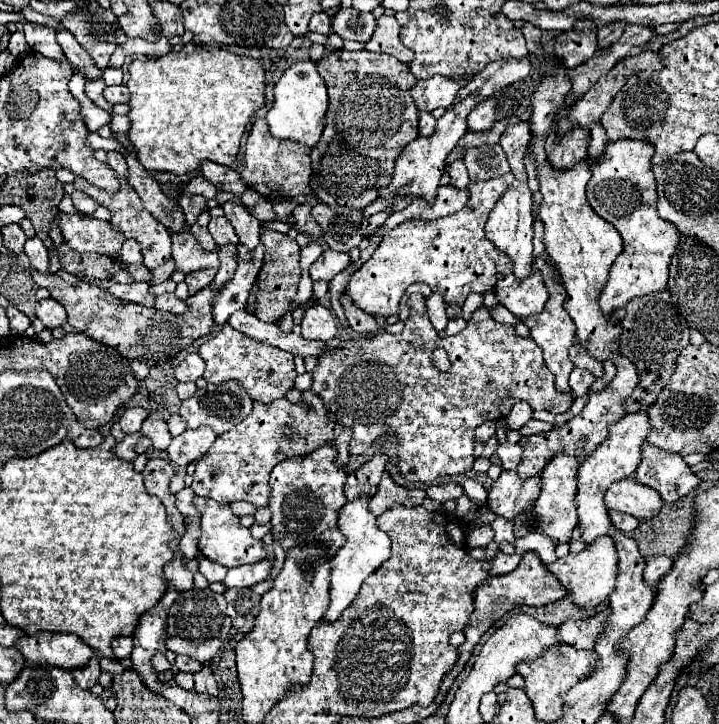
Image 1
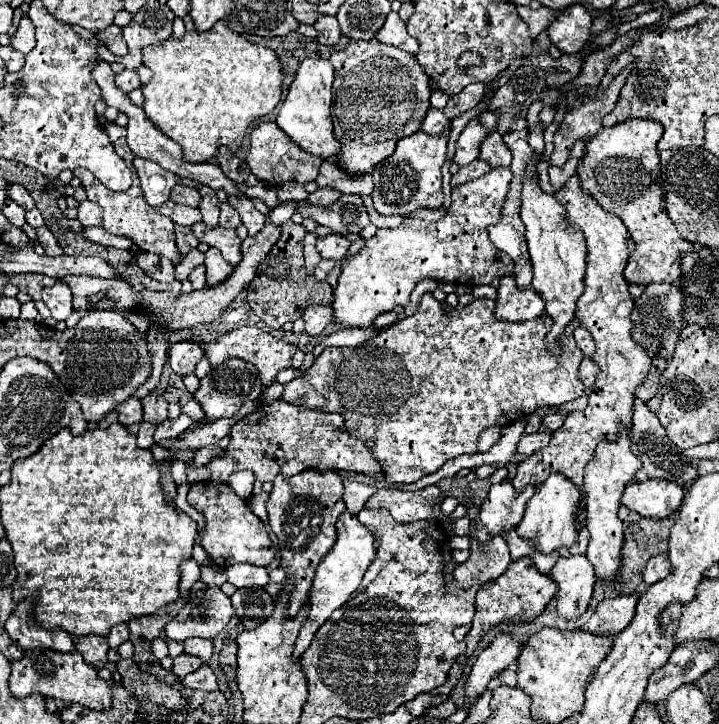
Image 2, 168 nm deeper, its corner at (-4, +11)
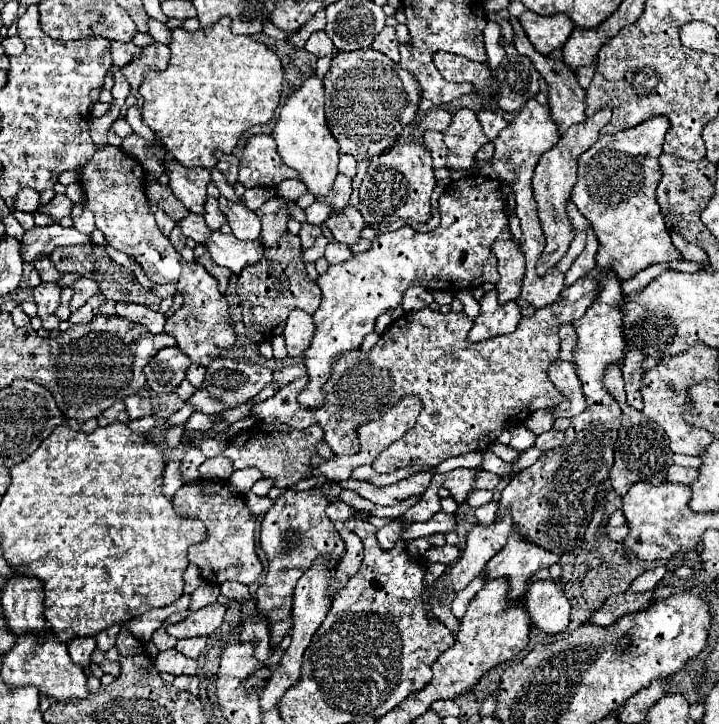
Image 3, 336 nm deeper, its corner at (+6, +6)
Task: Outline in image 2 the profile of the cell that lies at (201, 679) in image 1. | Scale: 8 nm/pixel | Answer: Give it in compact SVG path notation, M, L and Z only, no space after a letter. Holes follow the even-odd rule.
M201 666L199 670L187 674L181 678L183 686L189 686L189 688L197 688L197 690L217 690L217 678L213 674L213 670L209 666Z

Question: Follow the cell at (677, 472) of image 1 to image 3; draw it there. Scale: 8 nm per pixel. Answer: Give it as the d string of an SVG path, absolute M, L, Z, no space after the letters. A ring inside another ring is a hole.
M617 365L609 367L603 381L605 381L605 387L609 389L609 393L617 399L619 407L623 409L623 421L621 421L621 427L619 427L619 437L615 441L615 465L613 465L611 477L609 477L611 487L623 497L629 491L629 485L633 485L633 483L639 483L639 481L649 481L651 485L665 483L667 465L671 463L669 459L673 457L673 451L669 449L669 437L661 429L661 425L657 425L655 421L645 421L641 411L633 409L627 403L623 377L621 377L621 371L619 371Z

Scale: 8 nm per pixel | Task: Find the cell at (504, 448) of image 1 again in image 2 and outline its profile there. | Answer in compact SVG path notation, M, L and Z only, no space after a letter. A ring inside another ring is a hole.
M551 430L521 436L521 440L519 440L519 444L517 444L517 452L519 452L519 454L527 454L527 456L529 456L529 454L533 454L533 452L537 452L537 450L545 448L545 446L549 444L549 440L551 440Z

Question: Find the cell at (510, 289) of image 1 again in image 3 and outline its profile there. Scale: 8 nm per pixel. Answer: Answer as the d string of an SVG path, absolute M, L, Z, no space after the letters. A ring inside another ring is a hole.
M489 291L481 297L481 313L475 319L471 331L469 331L469 341L485 341L497 335L513 333L523 319L521 307L517 301L509 301L505 305L499 305L497 301L497 291Z

